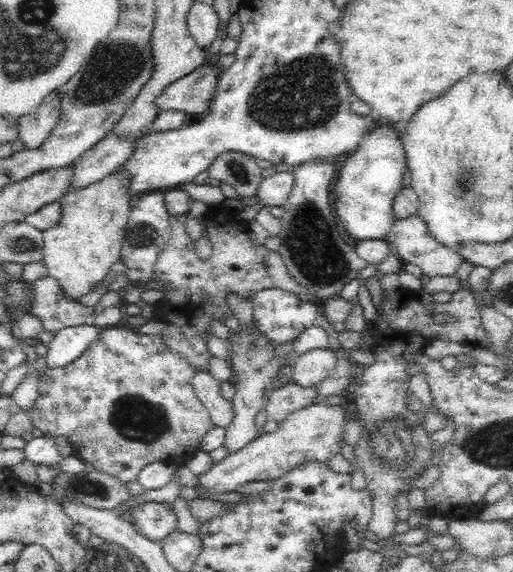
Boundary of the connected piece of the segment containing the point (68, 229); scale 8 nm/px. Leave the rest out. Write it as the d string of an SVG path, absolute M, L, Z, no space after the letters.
M120 170L87 188L66 193L60 202L61 218L58 225L43 232L42 263L48 275L62 286L68 301L77 301L82 294L88 294L92 286L96 288L97 282L108 274L110 266L119 260L132 194L129 192L130 176L117 173Z

